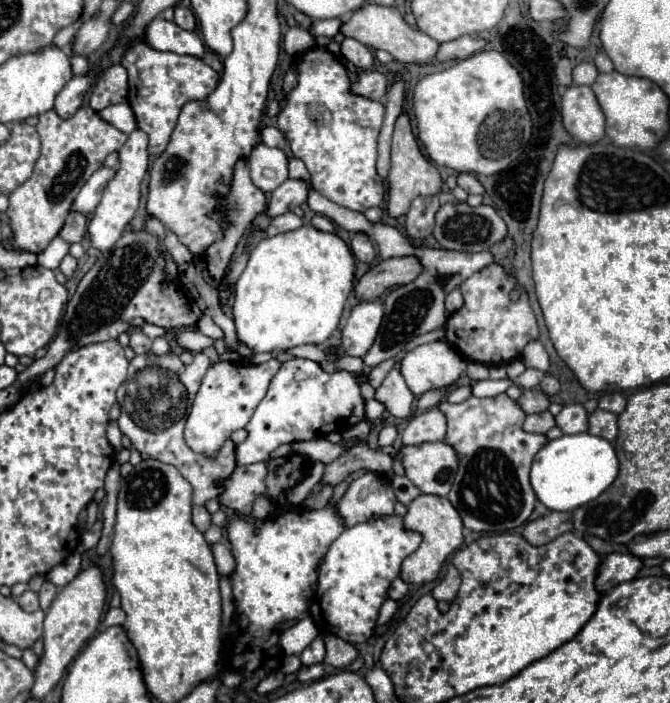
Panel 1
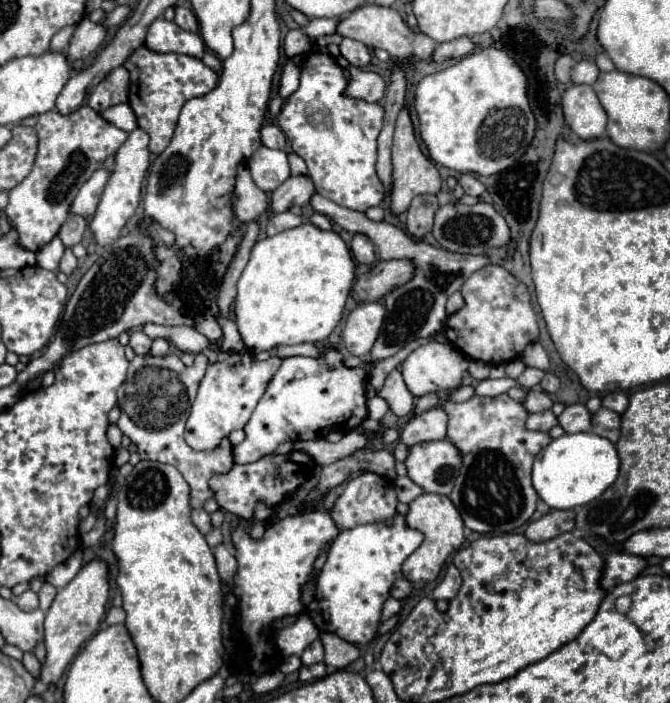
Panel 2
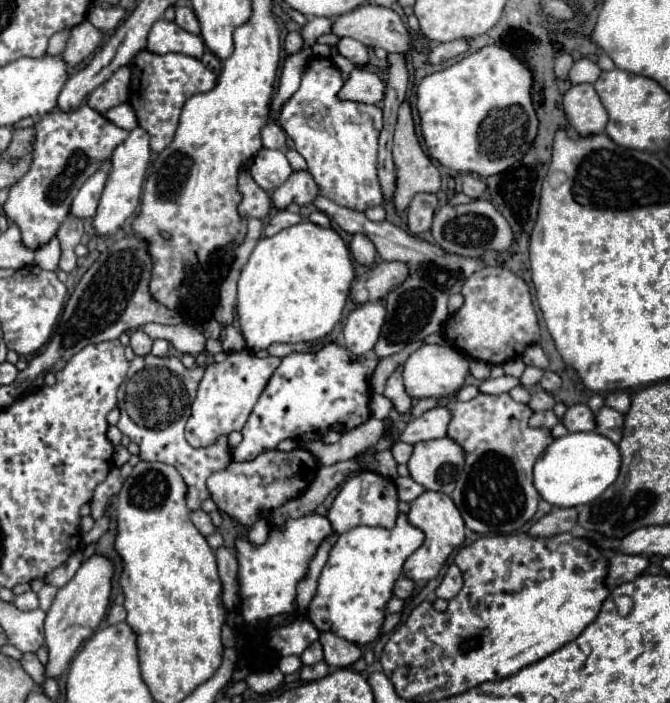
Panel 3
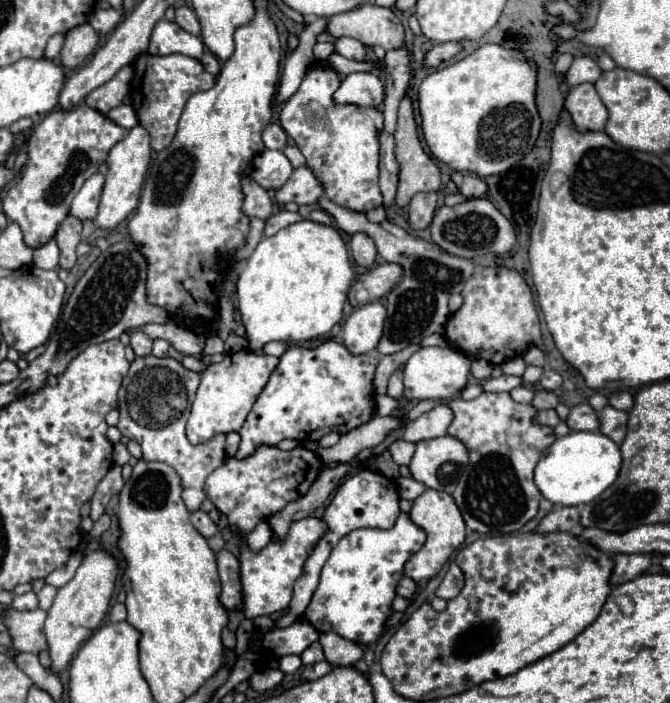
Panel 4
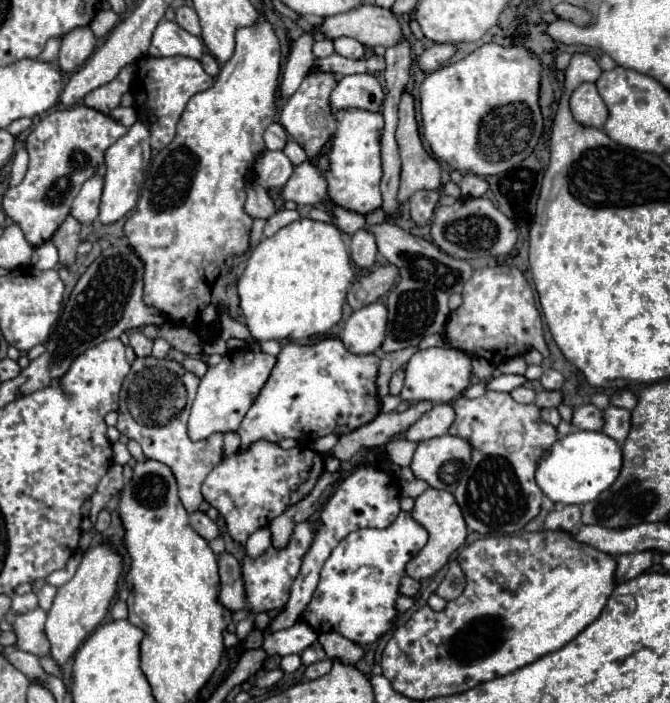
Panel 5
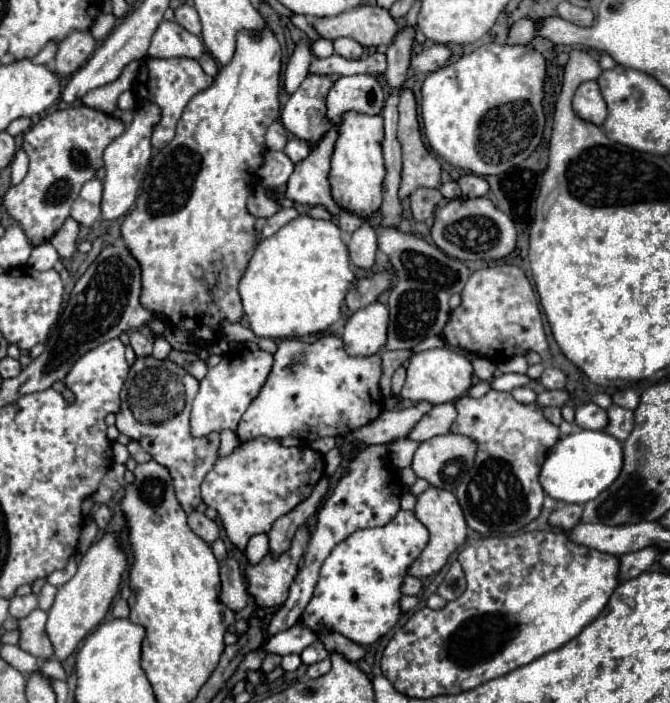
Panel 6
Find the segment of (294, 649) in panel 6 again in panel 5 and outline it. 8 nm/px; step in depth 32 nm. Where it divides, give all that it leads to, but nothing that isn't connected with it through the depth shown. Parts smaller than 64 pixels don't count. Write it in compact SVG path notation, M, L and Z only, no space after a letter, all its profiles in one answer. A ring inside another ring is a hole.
M298 620L292 628L266 634L262 648L270 656L272 654L278 654L278 656L302 654L302 650L308 648L310 644L314 644L316 640L318 640L318 634L312 628L308 628L308 624Z

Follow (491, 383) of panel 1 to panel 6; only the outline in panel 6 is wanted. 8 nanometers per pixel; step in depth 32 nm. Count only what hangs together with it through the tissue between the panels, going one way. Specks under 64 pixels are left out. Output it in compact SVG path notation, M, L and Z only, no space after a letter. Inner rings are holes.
M502 374L500 378L492 380L492 390L502 390L502 392L512 392L518 386L528 386L530 378L526 374Z

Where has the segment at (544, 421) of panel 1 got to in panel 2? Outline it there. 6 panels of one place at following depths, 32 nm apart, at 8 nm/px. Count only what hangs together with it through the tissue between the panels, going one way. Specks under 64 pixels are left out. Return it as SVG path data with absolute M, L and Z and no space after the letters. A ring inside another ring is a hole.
M552 410L548 412L538 412L538 414L530 414L528 416L528 422L526 422L526 428L528 430L542 430L542 432L548 432L552 426L558 424L558 418L554 416Z

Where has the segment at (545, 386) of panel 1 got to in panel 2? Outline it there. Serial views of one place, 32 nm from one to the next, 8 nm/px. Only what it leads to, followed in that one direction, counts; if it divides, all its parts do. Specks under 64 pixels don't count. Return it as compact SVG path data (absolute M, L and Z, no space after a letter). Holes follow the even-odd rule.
M546 372L546 374L544 374L544 378L542 378L542 382L540 382L540 386L544 388L544 392L554 394L554 392L560 388L560 380L558 380L552 372Z

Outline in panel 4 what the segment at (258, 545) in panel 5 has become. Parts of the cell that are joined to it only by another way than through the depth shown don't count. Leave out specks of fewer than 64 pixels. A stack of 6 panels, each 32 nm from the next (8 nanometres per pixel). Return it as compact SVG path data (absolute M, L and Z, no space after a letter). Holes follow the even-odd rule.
M260 522L260 524L250 532L250 536L246 538L246 546L248 546L250 552L260 552L260 550L264 550L264 548L270 544L270 540L272 540L272 530L270 530L270 526L268 526L266 522Z

